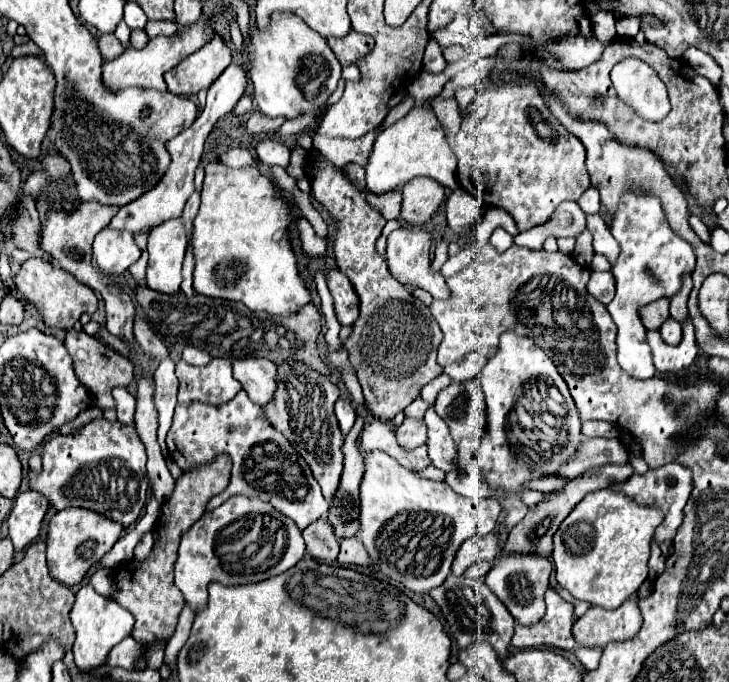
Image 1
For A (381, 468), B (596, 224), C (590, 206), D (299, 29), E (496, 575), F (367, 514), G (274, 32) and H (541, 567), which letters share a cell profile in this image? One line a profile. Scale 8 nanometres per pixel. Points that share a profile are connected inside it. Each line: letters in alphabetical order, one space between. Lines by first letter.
A F
B
C
D G
E H

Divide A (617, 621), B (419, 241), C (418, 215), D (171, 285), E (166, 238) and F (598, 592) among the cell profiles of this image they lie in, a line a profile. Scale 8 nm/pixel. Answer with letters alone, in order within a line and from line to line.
A
B
C
D E
F

